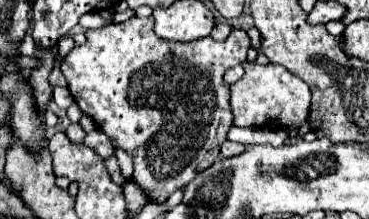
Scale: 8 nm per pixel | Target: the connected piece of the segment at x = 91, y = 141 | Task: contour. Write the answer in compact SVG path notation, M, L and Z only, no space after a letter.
M94 129L92 133L88 133L82 143L84 143L86 147L94 149L102 159L108 159L108 157L114 155L114 147L112 147L108 135L106 135L104 131L100 131L100 129Z

